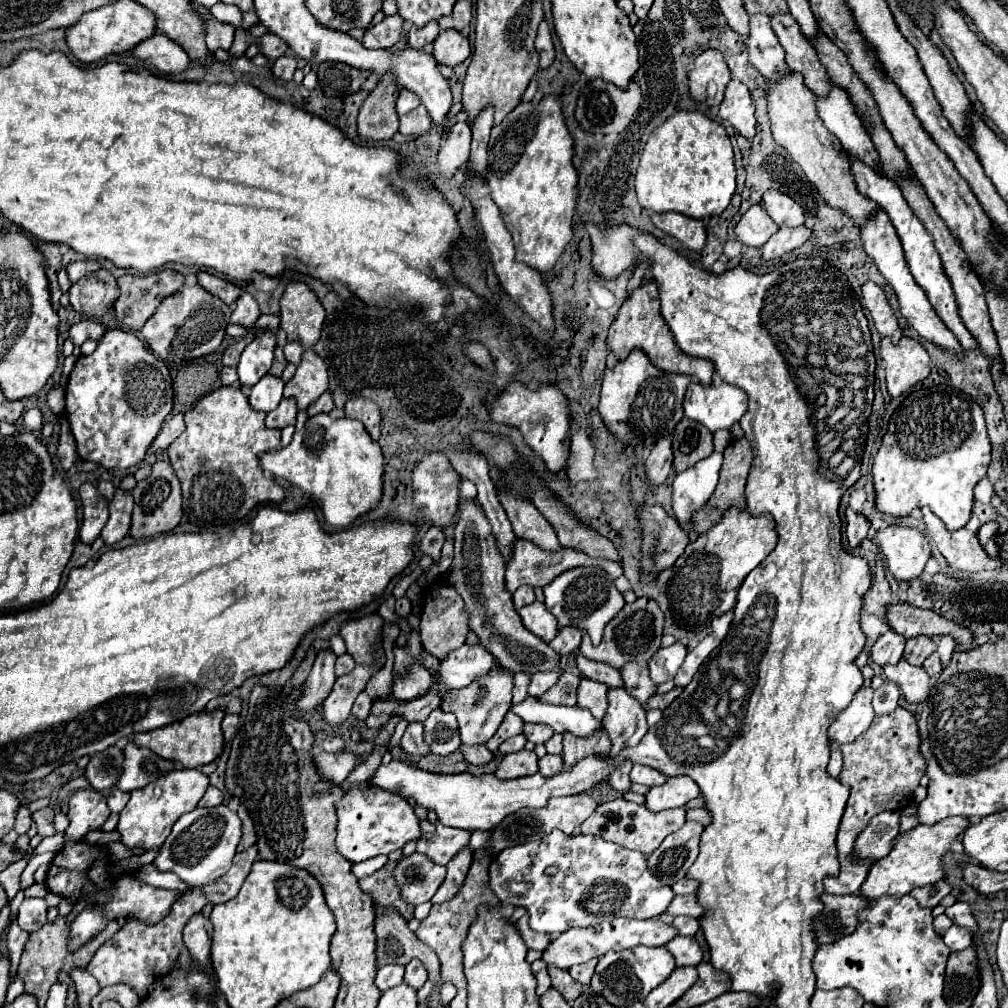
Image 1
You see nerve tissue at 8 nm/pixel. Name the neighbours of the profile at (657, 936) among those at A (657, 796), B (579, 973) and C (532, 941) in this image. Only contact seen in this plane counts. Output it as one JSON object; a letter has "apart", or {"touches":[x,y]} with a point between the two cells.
{"A":"apart","B":{"touches":[583,962]},"C":{"touches":[547,944]}}

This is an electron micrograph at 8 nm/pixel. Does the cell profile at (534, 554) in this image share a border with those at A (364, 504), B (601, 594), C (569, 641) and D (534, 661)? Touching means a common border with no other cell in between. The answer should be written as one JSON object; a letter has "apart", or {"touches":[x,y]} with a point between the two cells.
{"A":"apart","B":{"touches":[582,566]},"C":"apart","D":{"touches":[504,580]}}

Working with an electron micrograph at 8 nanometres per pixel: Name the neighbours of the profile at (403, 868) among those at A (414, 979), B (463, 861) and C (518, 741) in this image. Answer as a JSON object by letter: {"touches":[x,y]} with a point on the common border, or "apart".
{"A":"apart","B":{"touches":[440,885]},"C":"apart"}

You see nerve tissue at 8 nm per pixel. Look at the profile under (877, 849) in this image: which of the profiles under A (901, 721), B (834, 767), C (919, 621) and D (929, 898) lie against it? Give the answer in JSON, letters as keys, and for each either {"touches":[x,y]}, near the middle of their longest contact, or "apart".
{"A":{"touches":[863,830]},"B":"apart","C":"apart","D":"apart"}

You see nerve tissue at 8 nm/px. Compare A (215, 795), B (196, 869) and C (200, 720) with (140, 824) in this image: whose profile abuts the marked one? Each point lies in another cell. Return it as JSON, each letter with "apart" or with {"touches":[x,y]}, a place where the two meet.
{"A":{"touches":[202,795]},"B":{"touches":[174,824]},"C":{"touches":[188,767]}}

